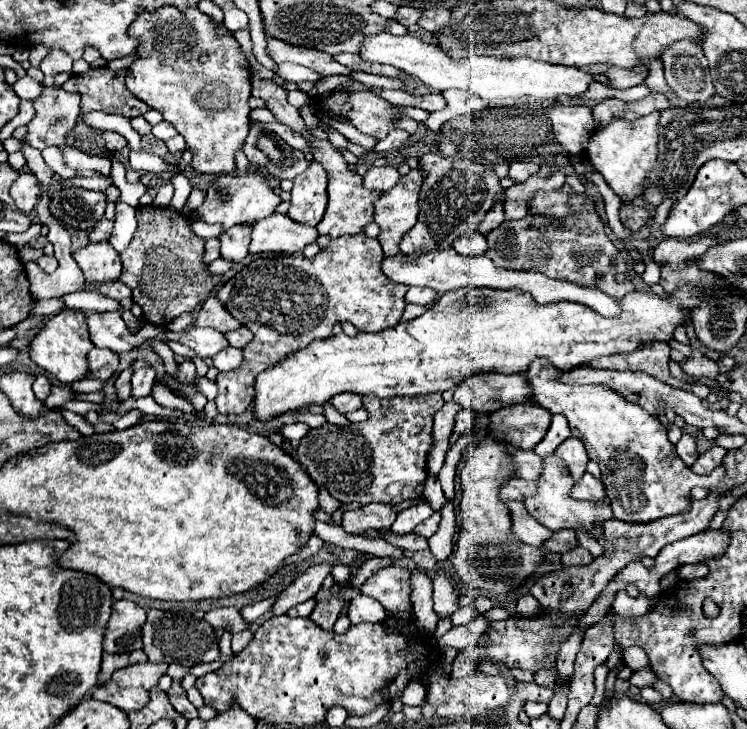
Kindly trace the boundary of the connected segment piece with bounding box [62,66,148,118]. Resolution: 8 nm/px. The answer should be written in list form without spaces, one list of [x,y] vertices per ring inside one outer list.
[[[96,68],[90,70],[86,74],[74,74],[70,76],[68,82],[62,84],[62,88],[66,92],[78,92],[81,96],[80,115],[87,114],[90,110],[102,110],[106,114],[120,114],[124,118],[136,118],[136,116],[144,116],[148,112],[146,104],[142,100],[138,100],[136,96],[132,96],[132,92],[128,92],[124,78],[126,78],[126,68],[122,70],[110,70],[110,68]]]

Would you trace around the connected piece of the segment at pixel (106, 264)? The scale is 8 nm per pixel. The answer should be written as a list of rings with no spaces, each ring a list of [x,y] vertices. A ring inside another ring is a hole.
[[[90,242],[74,250],[72,256],[82,268],[86,282],[104,282],[120,278],[122,262],[108,242]]]

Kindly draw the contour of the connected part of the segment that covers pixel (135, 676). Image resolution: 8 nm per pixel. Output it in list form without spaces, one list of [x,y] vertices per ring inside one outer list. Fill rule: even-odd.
[[[134,664],[128,668],[120,668],[114,676],[106,682],[96,686],[92,692],[94,700],[108,702],[122,712],[132,712],[144,708],[148,704],[150,688],[158,684],[158,680],[166,674],[168,664]]]

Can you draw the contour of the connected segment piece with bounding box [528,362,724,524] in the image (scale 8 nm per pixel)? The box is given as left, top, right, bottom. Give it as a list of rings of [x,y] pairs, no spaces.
[[[534,362],[528,370],[532,402],[552,414],[566,416],[572,436],[584,444],[588,458],[602,470],[602,484],[616,520],[648,524],[658,518],[684,514],[692,506],[690,490],[694,486],[714,488],[724,476],[722,466],[710,476],[694,474],[678,458],[660,420],[644,412],[638,404],[628,404],[624,398],[608,392],[608,388],[566,386],[558,380],[560,374],[556,368],[544,368],[540,362]]]

